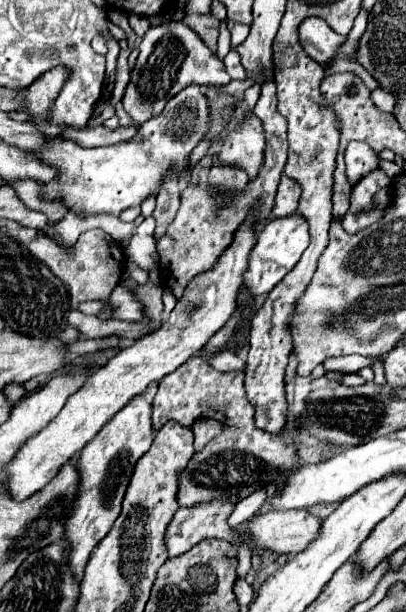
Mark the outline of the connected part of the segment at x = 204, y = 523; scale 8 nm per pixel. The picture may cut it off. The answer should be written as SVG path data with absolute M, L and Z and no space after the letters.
M211 502L211 504L203 504L203 506L193 506L193 508L179 508L173 516L173 520L167 526L165 532L165 548L169 558L175 558L183 552L187 552L191 546L195 546L197 542L201 542L203 538L223 538L229 540L239 556L239 564L237 564L237 578L245 578L251 570L251 550L247 546L247 538L239 536L229 524L227 524L227 516L231 514L233 504L223 504L223 502Z

